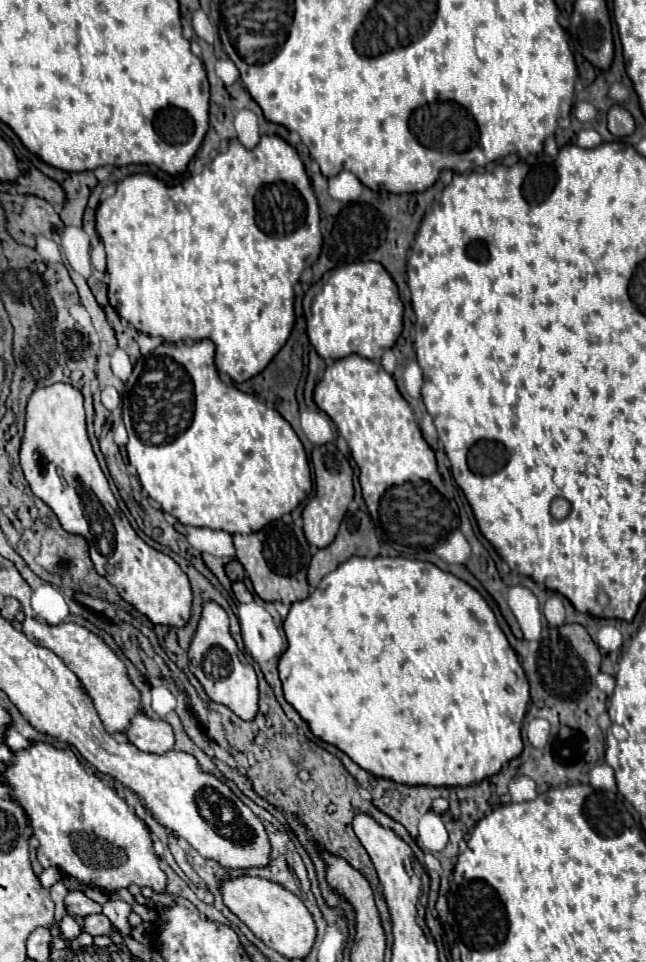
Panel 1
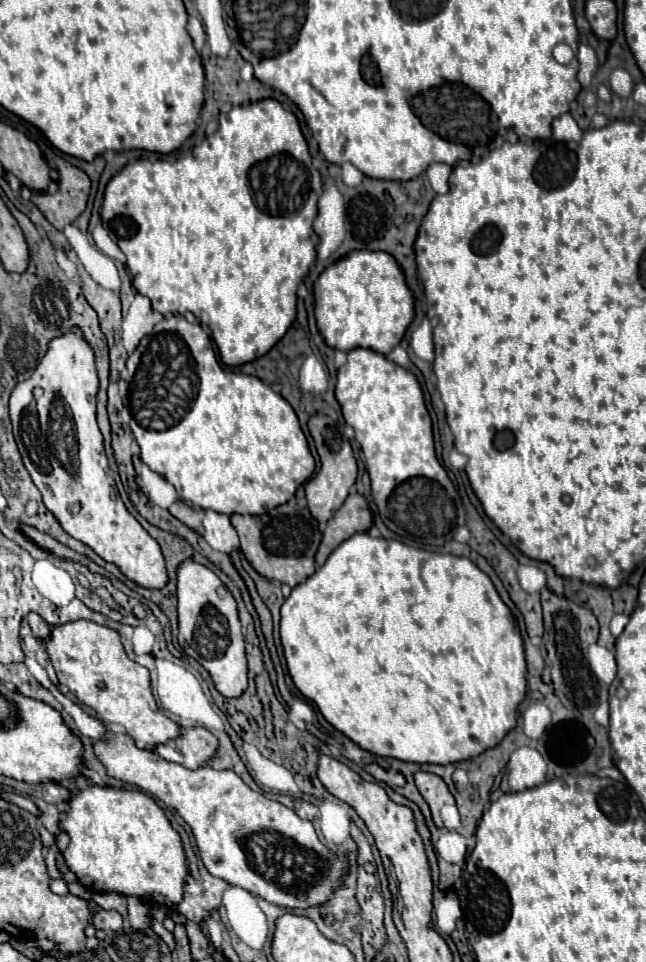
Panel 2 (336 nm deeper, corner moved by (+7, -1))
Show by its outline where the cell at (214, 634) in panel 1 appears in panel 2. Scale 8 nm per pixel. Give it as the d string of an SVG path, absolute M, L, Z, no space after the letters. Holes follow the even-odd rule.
M185 559L177 567L177 601L179 645L209 671L221 695L239 697L247 689L247 659L237 603L231 591L211 569Z

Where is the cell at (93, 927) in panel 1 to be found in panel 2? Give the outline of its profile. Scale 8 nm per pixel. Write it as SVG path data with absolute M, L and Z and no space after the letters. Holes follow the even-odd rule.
M99 909L93 915L93 925L95 925L95 929L103 929L103 931L117 931L123 925L123 917L117 911Z

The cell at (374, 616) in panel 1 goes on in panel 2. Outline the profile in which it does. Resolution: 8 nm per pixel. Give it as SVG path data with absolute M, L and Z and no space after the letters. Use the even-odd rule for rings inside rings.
M369 533L351 535L327 557L327 561L313 575L309 575L291 591L291 595L281 605L281 643L295 687L319 707L323 717L335 729L345 733L359 747L383 757L439 765L471 759L485 749L495 747L509 733L509 729L515 727L517 707L525 699L527 663L523 651L523 637L511 617L511 609L499 597L491 577L485 575L467 557L415 549L395 539L371 537Z

